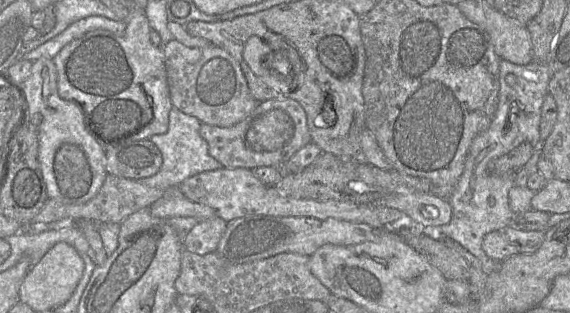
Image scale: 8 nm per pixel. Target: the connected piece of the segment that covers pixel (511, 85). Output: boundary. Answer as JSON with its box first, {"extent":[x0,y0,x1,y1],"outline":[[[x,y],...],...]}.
{"extent":[437,59,552,275],"outline":[[[500,59],[495,115],[489,127],[472,141],[462,176],[449,197],[452,219],[437,230],[442,239],[459,243],[478,258],[487,275],[494,272],[500,262],[491,259],[484,252],[482,243],[485,235],[493,231],[503,231],[511,224],[514,214],[531,210],[531,201],[536,194],[527,187],[515,186],[514,174],[499,175],[491,172],[491,163],[523,142],[531,143],[534,148],[540,147],[543,142],[540,138],[542,105],[549,93],[548,86],[552,75],[547,63],[533,60],[529,64],[518,65]]]}

